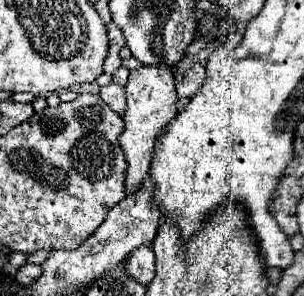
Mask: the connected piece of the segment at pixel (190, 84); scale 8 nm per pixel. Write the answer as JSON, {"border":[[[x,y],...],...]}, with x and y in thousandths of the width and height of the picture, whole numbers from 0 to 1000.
{"border":[[[638,213],[638,226],[618,233],[618,240],[579,274],[579,314],[586,314],[586,328],[632,328],[632,321],[651,307],[651,294],[664,287],[671,253],[678,253],[671,220],[664,220],[664,213]]]}

